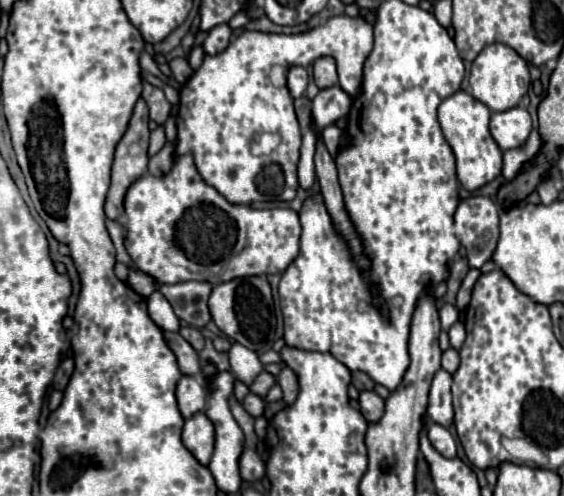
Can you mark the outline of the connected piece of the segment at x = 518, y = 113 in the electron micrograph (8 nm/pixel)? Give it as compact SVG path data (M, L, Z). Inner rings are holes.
M520 106L504 112L494 112L490 118L490 134L502 150L522 146L530 130L532 130L532 118L528 110Z

